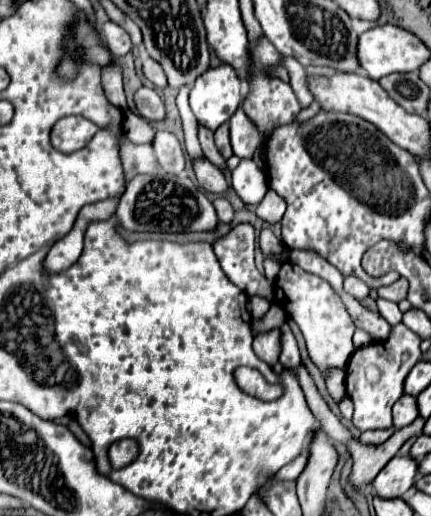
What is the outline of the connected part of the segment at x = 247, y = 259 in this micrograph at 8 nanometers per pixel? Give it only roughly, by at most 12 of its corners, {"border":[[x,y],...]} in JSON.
{"border":[[235,226],[213,244],[221,268],[249,296],[273,302],[255,268],[255,230]]}

